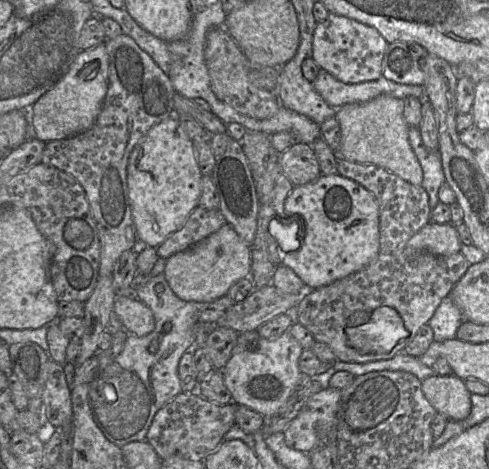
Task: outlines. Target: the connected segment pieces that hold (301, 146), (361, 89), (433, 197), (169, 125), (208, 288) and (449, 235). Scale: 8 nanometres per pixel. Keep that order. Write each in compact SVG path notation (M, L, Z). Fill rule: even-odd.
M295 143L280 154L280 168L294 186L313 182L322 175L314 150L306 143Z
M321 68L311 83L322 99L334 109L345 104L364 103L380 95L399 99L412 96L419 100L425 95L423 86L399 84L383 75L374 81L345 84Z
M409 127L408 138L423 171L421 186L429 195L429 206L432 211L440 202L439 189L446 182L441 156L439 151L432 152L426 149L422 142L419 127Z
M177 115L154 125L133 148L127 166L127 187L138 242L157 248L179 231L201 196L201 170L193 140Z
M227 223L187 250L170 256L163 273L170 288L181 300L210 303L226 296L238 281L250 277L251 263L251 247Z
M429 222L407 243L416 250L425 250L437 256L450 256L460 252L461 241L456 227L450 223Z

